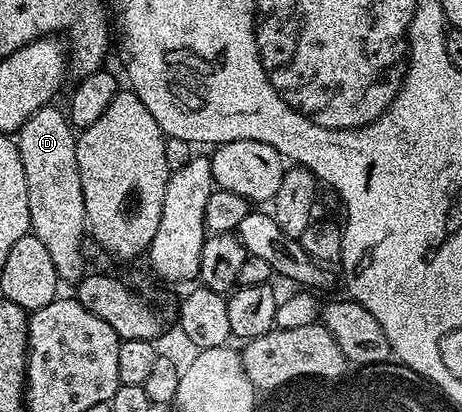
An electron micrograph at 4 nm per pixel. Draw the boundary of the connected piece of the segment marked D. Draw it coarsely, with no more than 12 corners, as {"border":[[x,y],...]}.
{"border":[[47,105],[16,132],[30,230],[59,280],[87,270],[75,128]]}

